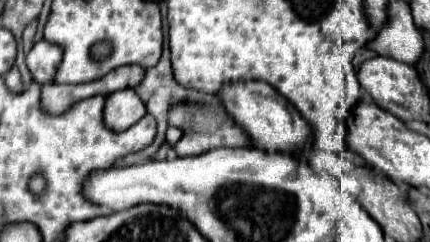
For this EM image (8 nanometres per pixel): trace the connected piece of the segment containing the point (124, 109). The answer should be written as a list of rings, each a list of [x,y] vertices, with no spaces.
[[[121,90],[113,92],[107,96],[107,114],[105,114],[105,124],[111,130],[127,130],[135,122],[139,122],[147,110],[137,98],[135,90]]]

